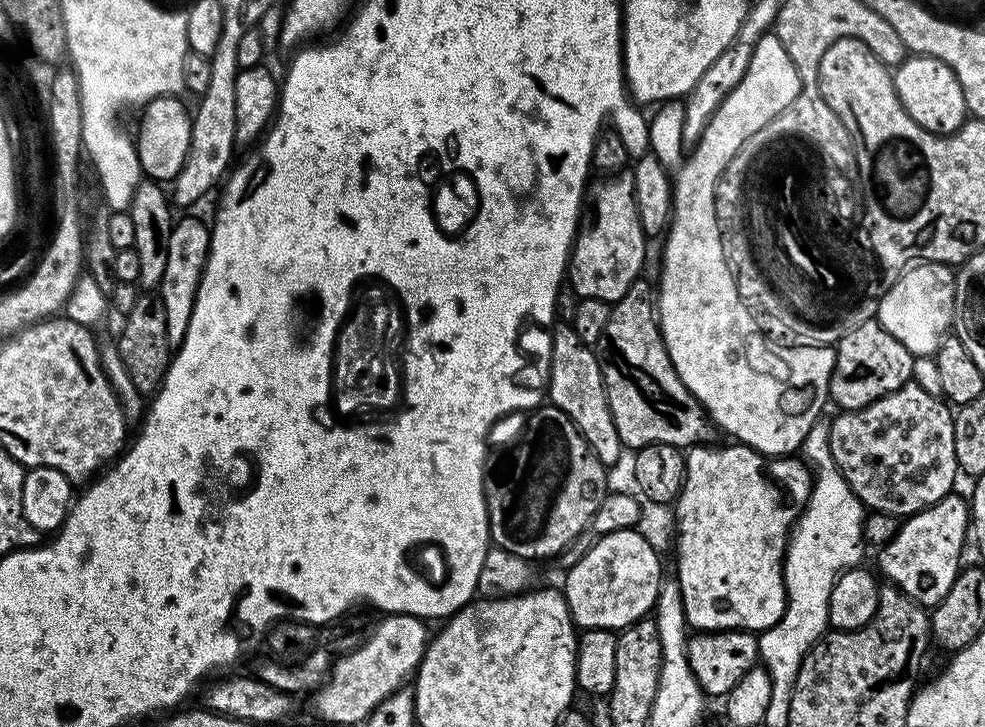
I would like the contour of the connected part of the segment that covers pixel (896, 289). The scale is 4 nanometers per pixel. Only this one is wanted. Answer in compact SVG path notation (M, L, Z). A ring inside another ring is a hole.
M916 262L891 281L892 289L879 297L879 308L875 319L898 343L920 358L923 352L935 353L938 347L936 328L932 324L924 325L924 312L940 312L950 298L956 296L956 273L946 264Z

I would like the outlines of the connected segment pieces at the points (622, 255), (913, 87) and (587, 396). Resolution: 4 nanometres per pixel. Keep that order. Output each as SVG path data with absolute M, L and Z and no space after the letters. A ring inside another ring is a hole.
M621 170L587 185L566 280L577 297L615 302L632 288L646 264L646 237L635 205L634 176ZM593 183L593 184L592 184ZM645 243L645 244L644 244Z
M909 55L901 64L895 65L892 81L906 114L910 114L910 118L926 130L948 136L951 132L957 132L969 115L966 98L954 70L938 58Z
M560 326L564 328L555 329L552 332L552 365L548 368L547 387L572 388L572 400L578 407L584 408L580 416L575 417L577 428L595 456L601 464L611 466L620 460L622 445L618 438L618 430L614 426L614 418L608 409L608 395L604 389L604 375L600 369L601 357L595 356L590 349L584 345L584 340L579 331L572 326Z

